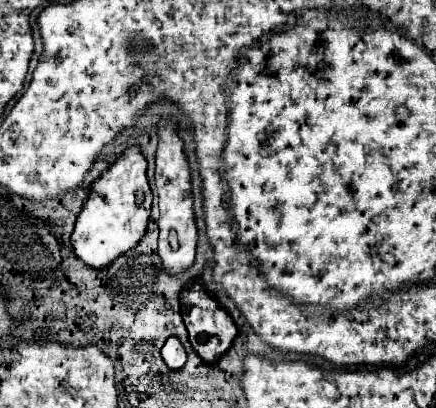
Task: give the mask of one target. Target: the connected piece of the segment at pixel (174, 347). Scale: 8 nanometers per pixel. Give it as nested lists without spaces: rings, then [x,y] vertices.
[[[169,337],[161,349],[161,355],[163,355],[163,361],[171,367],[171,369],[181,369],[187,361],[187,353],[181,345],[181,341],[177,337]]]

